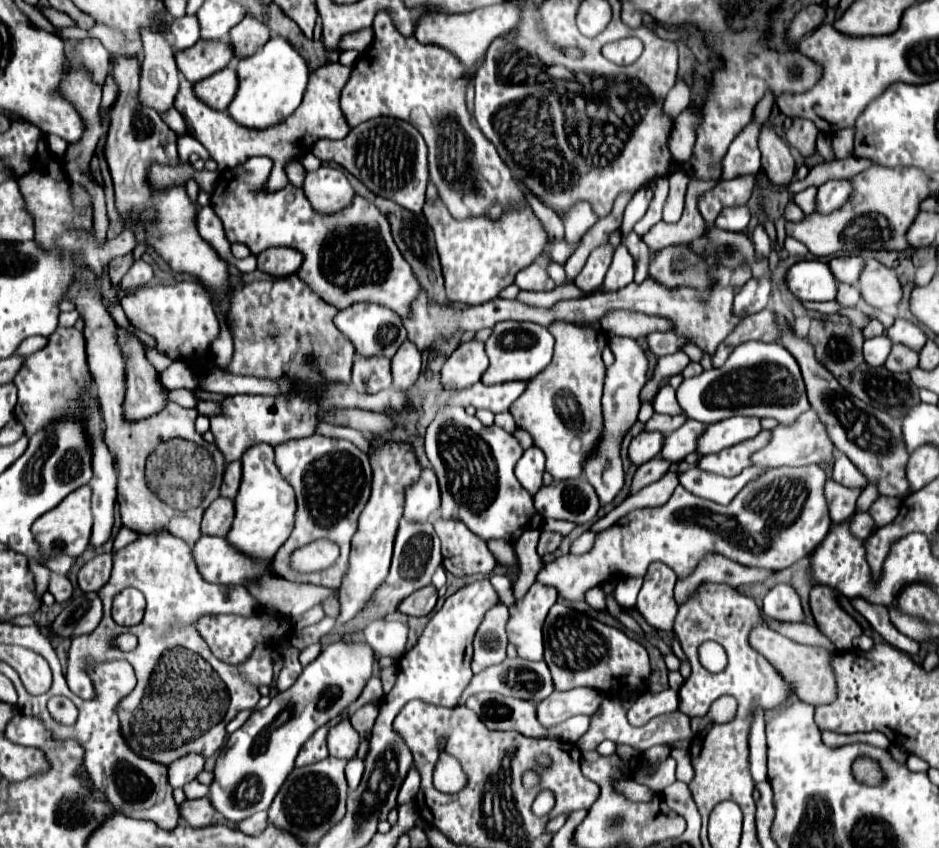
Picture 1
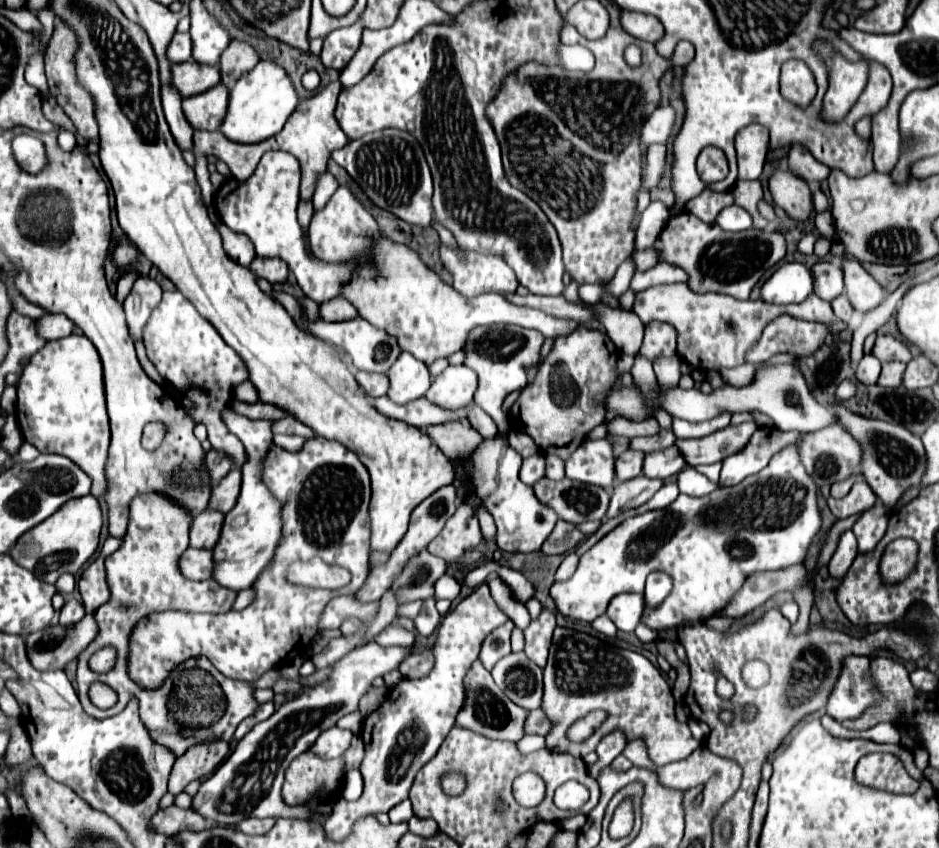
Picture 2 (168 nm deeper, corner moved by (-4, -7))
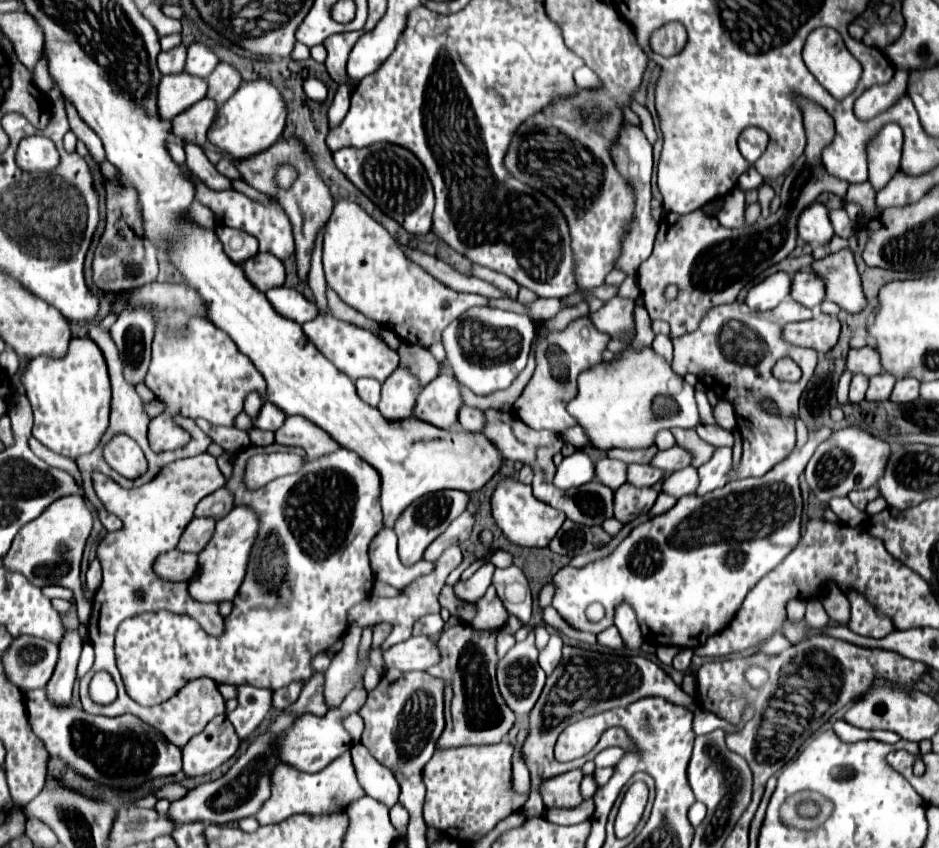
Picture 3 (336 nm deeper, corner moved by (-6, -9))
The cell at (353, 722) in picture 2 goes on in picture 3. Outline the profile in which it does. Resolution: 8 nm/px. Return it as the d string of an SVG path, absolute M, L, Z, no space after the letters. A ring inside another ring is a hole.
M314 674L312 680L304 684L304 688L302 688L296 704L292 704L290 708L286 708L284 712L290 712L294 716L302 716L302 714L324 716L328 712L328 706L326 706L324 696L322 696L322 684L324 684L322 674Z

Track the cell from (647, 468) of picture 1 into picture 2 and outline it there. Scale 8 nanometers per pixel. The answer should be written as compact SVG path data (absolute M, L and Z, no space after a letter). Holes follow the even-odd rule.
M632 478L630 482L622 482L612 490L612 500L608 508L608 518L614 518L618 512L628 508L638 508L648 502L660 488L664 486L658 478Z

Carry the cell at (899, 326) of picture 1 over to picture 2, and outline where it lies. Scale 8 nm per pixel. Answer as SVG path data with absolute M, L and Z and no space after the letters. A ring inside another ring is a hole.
M878 336L872 354L876 358L880 358L882 362L890 362L890 360L900 360L900 362L910 362L910 358L914 358L910 346L906 346L904 342L892 338L892 336Z

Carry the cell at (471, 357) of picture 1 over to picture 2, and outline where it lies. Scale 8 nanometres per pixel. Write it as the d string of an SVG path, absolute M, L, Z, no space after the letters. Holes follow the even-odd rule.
M448 366L430 386L426 398L438 406L458 410L472 402L478 376L468 366Z

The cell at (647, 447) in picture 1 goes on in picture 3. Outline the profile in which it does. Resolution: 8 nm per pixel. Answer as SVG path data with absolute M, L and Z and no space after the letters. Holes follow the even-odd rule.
M602 458L596 462L596 480L600 480L604 486L618 490L626 482L626 464L620 460Z

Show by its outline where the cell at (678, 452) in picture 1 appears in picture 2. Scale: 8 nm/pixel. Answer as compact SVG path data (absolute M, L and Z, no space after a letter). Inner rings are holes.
M670 446L666 450L656 450L646 454L642 474L646 474L648 478L668 480L676 476L684 466L686 466L686 460L682 458L682 452L676 446Z

